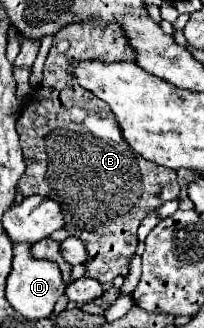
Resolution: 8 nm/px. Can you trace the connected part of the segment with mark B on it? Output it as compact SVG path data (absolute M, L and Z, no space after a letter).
M90 19L90 23L72 23L70 27L64 27L60 33L56 33L44 63L42 83L36 87L30 103L22 109L16 123L26 161L26 173L20 177L18 189L22 195L58 199L64 215L64 229L70 235L82 239L86 245L88 259L84 263L84 277L96 279L98 283L108 283L116 275L128 273L128 261L136 253L136 229L142 217L154 209L156 203L176 199L180 185L174 169L144 161L142 155L138 155L120 133L116 133L118 123L106 103L102 103L96 95L90 95L90 91L82 91L82 87L78 87L70 71L74 71L74 63L84 59L100 59L106 63L134 61L134 49L126 43L126 35L122 35L118 23L102 23L102 19Z

